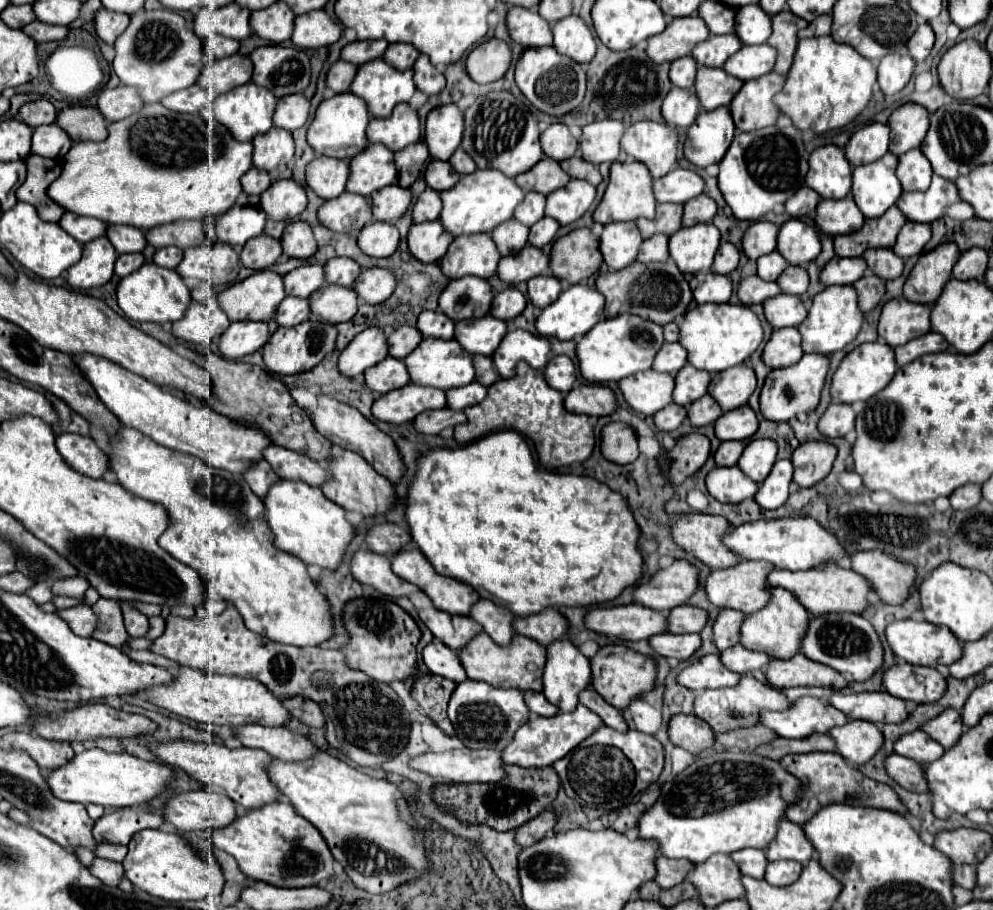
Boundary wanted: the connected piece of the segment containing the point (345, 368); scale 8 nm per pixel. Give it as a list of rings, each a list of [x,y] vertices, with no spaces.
[[[368,328],[360,332],[340,354],[338,368],[344,376],[356,378],[366,368],[382,362],[388,356],[386,336],[380,328]]]

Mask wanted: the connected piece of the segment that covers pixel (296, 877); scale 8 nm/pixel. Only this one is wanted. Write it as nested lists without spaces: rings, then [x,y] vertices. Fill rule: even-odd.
[[[280,800],[258,810],[248,810],[228,828],[212,832],[216,848],[236,858],[240,870],[252,878],[280,888],[304,888],[328,882],[334,874],[334,858],[326,846],[322,834],[306,818],[294,812],[288,800]],[[292,858],[292,874],[288,872],[288,860]]]

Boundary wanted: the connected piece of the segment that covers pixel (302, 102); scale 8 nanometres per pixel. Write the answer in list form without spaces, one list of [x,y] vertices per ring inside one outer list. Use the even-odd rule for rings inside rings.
[[[290,94],[288,98],[280,98],[274,112],[274,126],[292,132],[306,124],[308,110],[310,102],[304,98],[304,94]]]

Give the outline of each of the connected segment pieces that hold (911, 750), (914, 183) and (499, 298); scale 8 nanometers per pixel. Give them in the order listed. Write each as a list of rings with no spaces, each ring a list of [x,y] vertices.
[[[916,730],[912,734],[902,736],[896,742],[894,748],[896,748],[896,754],[912,758],[912,760],[916,760],[920,764],[930,764],[930,762],[934,762],[936,758],[940,758],[946,752],[936,740],[932,740],[922,730]]]
[[[908,150],[906,154],[898,156],[898,168],[896,176],[906,192],[914,190],[924,190],[928,188],[928,182],[932,178],[932,166],[928,158],[918,150]]]
[[[506,288],[504,292],[496,294],[494,300],[492,300],[492,308],[490,308],[490,314],[498,320],[514,320],[516,316],[522,314],[526,306],[526,298],[522,292],[518,292],[516,288]]]

